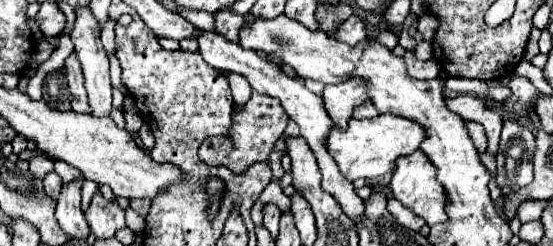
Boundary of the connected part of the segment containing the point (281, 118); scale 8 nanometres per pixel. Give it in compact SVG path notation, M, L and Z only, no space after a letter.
M253 93L249 103L241 111L233 111L233 127L223 137L209 137L199 149L199 157L207 165L227 167L235 175L243 175L253 163L267 161L269 153L275 145L275 141L285 133L289 123L289 117L285 115L279 99L273 99L269 95Z

